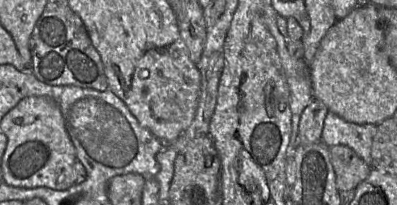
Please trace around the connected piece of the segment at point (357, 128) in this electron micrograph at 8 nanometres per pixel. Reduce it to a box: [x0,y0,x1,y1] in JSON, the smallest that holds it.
[321,111,377,167]

